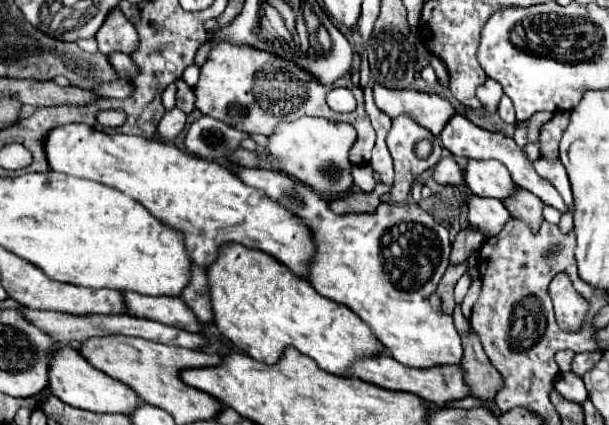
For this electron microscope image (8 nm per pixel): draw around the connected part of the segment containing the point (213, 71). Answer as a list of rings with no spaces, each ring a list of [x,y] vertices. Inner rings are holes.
[[[216,42],[212,46],[212,52],[206,64],[202,66],[200,80],[194,92],[196,92],[196,108],[202,114],[228,122],[228,126],[242,132],[252,132],[252,134],[270,136],[272,130],[276,130],[280,122],[292,122],[294,118],[302,118],[302,116],[320,116],[320,118],[328,118],[330,122],[348,122],[350,126],[356,128],[356,134],[358,134],[350,150],[350,162],[352,164],[370,162],[370,152],[374,148],[376,134],[364,112],[362,90],[352,84],[350,74],[336,80],[334,86],[322,86],[322,84],[316,84],[314,78],[302,68],[298,68],[296,64],[286,62],[274,54],[254,50],[250,46],[234,46],[228,42]],[[338,86],[344,86],[354,94],[356,104],[358,104],[354,112],[338,114],[328,108],[326,94]]]

